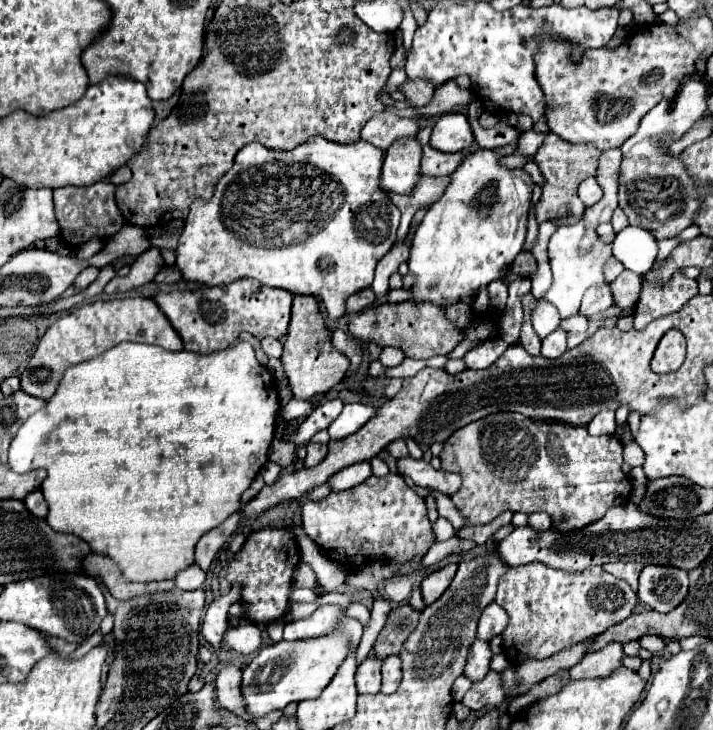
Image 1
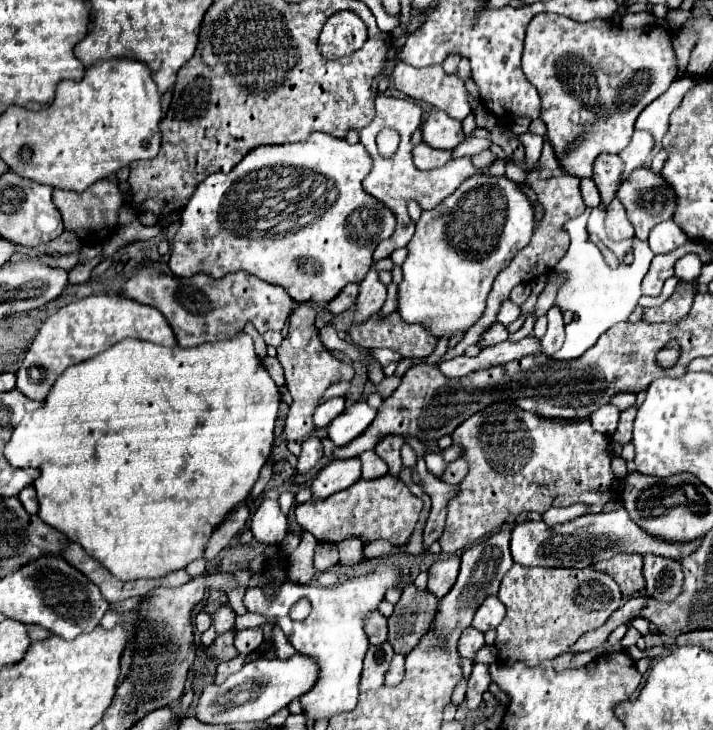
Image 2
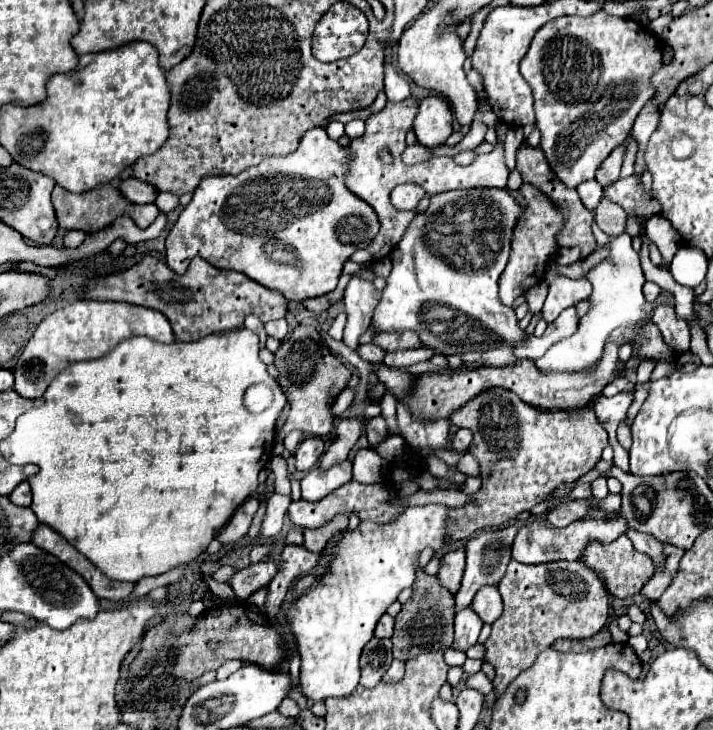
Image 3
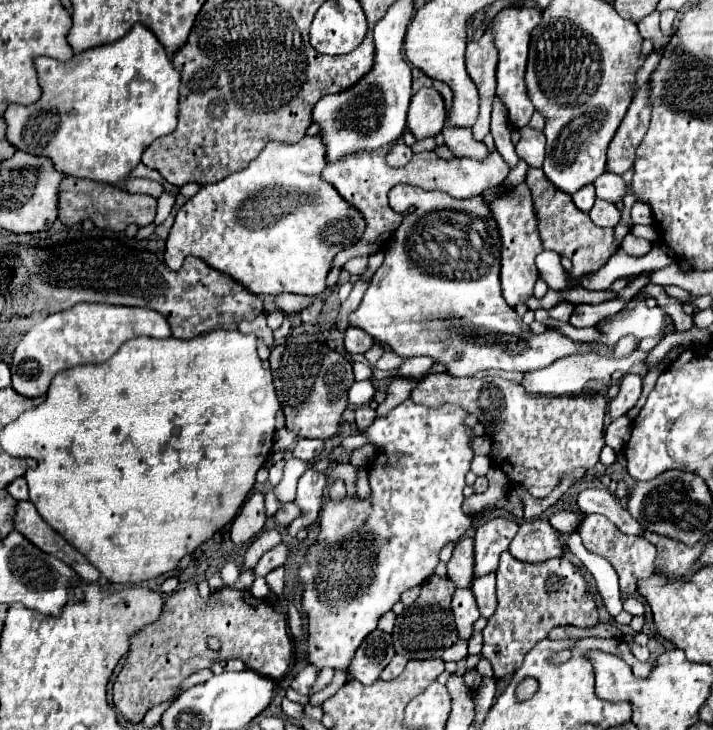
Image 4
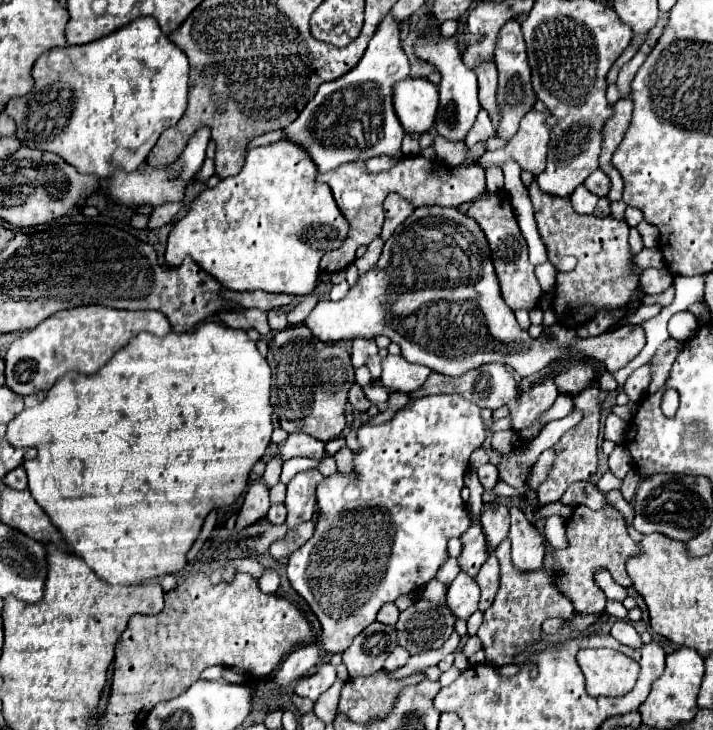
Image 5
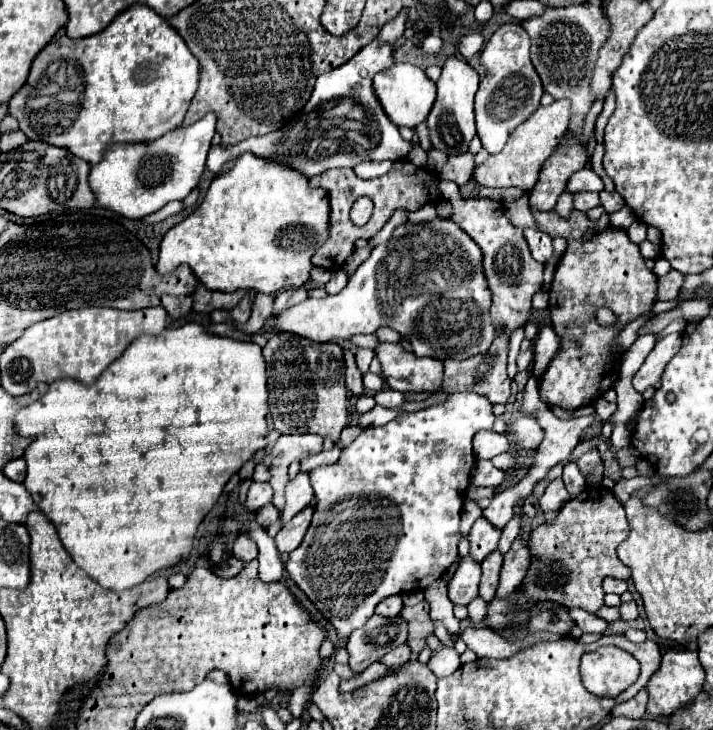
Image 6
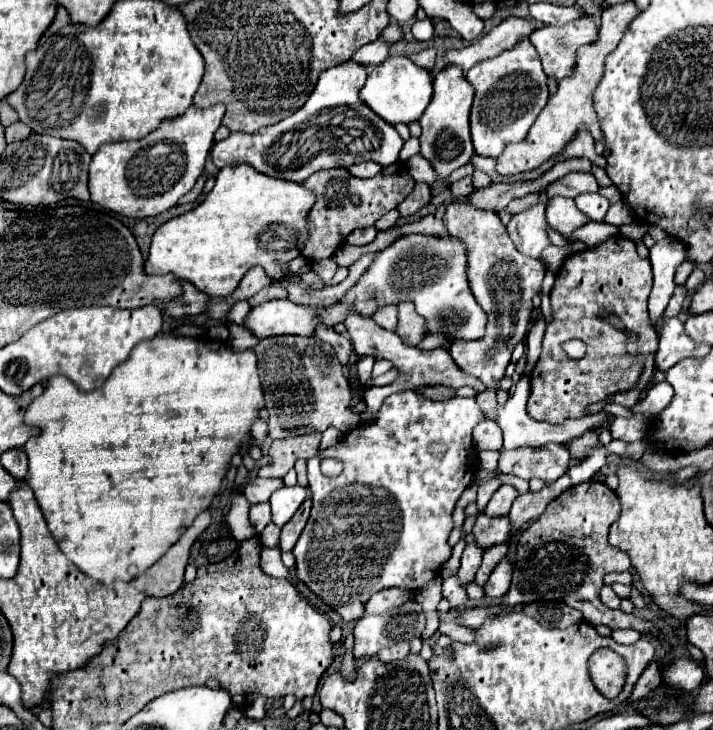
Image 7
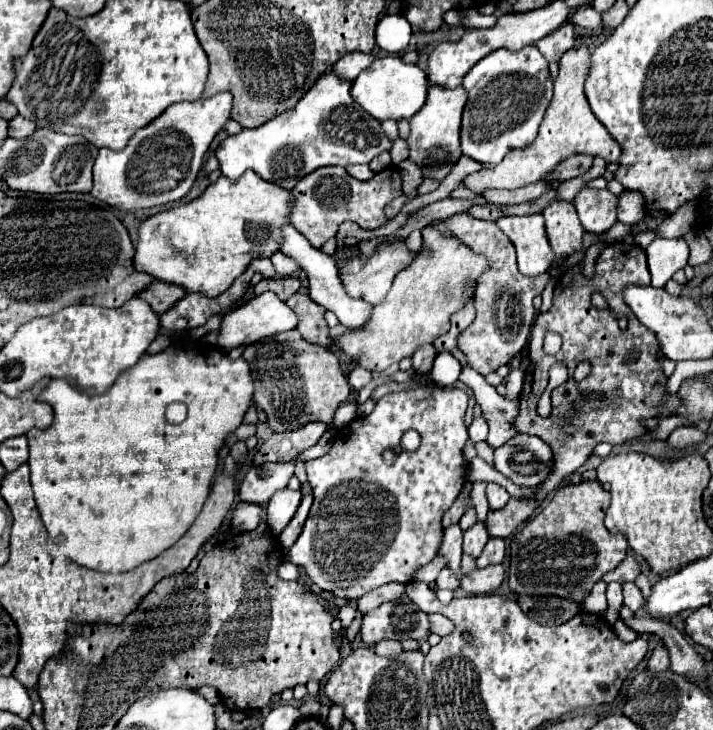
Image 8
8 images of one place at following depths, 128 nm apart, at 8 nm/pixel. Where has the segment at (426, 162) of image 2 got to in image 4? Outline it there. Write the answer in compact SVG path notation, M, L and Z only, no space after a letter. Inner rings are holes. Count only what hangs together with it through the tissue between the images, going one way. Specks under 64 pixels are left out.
M400 140L400 142L394 146L394 150L386 156L386 162L388 162L390 166L398 168L398 166L406 166L412 156L414 156L414 152L410 150L410 146L406 146L406 144Z

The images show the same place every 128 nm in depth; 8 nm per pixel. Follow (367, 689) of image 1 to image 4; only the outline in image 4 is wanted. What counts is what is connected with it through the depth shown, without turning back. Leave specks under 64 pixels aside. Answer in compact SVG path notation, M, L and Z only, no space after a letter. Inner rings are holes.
M374 630L356 650L356 656L350 662L350 676L364 686L370 686L380 678L380 672L386 668L386 664L390 664L392 656L392 636Z

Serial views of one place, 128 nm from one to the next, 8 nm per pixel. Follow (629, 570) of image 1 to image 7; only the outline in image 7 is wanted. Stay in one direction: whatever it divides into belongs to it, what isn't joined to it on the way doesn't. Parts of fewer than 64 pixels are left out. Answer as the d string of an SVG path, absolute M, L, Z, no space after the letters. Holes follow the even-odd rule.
M588 480L584 484L572 486L570 490L562 492L556 500L552 500L546 510L534 520L530 522L530 526L520 534L518 540L518 554L516 554L516 562L514 562L514 578L512 578L512 586L510 592L502 598L500 606L494 608L472 608L470 616L464 616L462 626L468 628L480 628L484 624L486 616L494 616L500 614L500 610L510 608L510 606L526 606L538 600L562 600L564 604L580 610L586 618L586 622L598 626L598 624L606 624L608 628L634 628L638 632L650 632L650 622L638 618L638 616L630 616L624 614L620 610L610 610L600 602L600 588L602 588L602 578L608 572L622 572L631 567L630 560L626 558L624 552L616 550L614 546L610 546L608 542L608 530L610 524L614 524L614 520L618 520L620 516L620 504L618 498L614 494L614 490L610 490L604 482L598 480Z

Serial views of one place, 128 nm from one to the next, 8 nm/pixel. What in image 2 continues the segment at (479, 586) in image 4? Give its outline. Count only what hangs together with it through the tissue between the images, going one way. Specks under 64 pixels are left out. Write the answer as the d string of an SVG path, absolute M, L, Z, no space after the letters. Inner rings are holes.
M490 596L488 600L484 600L484 604L478 608L472 626L480 632L486 632L490 628L496 628L502 620L504 620L504 604L500 602L498 596Z

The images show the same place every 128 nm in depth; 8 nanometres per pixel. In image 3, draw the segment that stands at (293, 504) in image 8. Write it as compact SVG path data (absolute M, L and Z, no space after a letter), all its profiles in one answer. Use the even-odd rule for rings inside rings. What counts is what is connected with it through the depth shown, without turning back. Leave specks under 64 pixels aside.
M344 460L328 470L322 470L316 466L310 472L306 472L306 476L300 482L302 498L308 502L318 502L350 480L352 480L352 462L350 460Z

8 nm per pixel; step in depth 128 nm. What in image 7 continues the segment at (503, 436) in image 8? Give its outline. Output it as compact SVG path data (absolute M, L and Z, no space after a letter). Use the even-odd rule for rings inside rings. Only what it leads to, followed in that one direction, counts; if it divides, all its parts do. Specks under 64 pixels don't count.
M350 314L344 324L346 324L348 336L350 336L352 344L354 344L356 356L374 356L374 358L390 360L394 364L394 368L398 370L398 374L400 374L400 378L396 378L392 384L376 388L376 392L366 392L364 394L364 400L366 400L366 406L368 406L370 412L378 412L380 406L382 406L382 402L384 402L384 398L390 396L390 394L394 394L394 392L400 392L400 390L416 390L416 388L422 388L422 386L450 386L450 388L472 386L476 392L484 390L484 384L480 380L476 380L474 376L464 374L454 364L454 360L450 358L450 354L444 348L418 350L414 346L404 344L398 334L388 332L384 328L378 328L372 318L362 318L358 314ZM522 376L522 380L518 382L516 390L512 392L512 396L506 400L506 404L498 406L498 418L496 424L502 428L504 432L504 448L518 448L518 446L530 446L530 448L540 448L548 442L556 442L556 444L566 444L570 440L576 440L578 436L584 436L586 432L601 427L604 423L614 420L612 414L602 411L590 417L582 418L582 420L566 420L562 424L548 424L548 422L536 422L528 416L526 412L526 402L528 402L528 394L530 394L530 380L528 376Z

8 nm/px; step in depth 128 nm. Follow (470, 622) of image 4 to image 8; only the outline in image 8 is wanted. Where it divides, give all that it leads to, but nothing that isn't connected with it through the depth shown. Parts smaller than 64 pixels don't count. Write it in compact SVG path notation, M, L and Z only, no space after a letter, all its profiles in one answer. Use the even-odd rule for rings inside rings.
M476 522L470 530L464 532L464 554L470 554L472 558L478 558L482 554L482 548L486 546L488 542L488 532L486 532L486 526L484 522Z

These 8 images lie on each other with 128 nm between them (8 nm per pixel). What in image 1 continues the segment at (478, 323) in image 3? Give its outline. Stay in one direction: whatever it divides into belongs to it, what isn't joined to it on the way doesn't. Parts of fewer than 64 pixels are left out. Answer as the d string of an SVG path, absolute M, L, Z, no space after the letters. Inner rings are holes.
M476 150L468 154L462 164L450 174L450 184L442 198L438 198L438 202L430 206L428 214L422 220L422 226L414 234L408 260L410 274L416 276L416 284L412 288L414 300L430 300L438 306L456 304L464 294L476 294L492 280L504 278L506 272L510 272L510 266L526 240L526 214L534 182L522 168L506 168L500 158L502 154L494 150Z

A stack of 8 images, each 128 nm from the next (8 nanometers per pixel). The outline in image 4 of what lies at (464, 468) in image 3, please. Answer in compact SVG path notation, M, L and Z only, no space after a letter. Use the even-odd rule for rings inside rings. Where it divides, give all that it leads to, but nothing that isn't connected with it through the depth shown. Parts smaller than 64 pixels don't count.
M474 456L470 470L476 476L486 476L486 472L488 472L488 456Z

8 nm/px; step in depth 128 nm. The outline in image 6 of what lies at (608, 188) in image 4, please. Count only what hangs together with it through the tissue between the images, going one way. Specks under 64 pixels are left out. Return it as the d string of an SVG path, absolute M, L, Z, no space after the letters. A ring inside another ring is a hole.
M584 168L584 170L576 172L568 182L568 192L572 192L572 194L576 194L576 192L602 192L602 190L604 190L604 182L600 180L600 176L592 168Z

